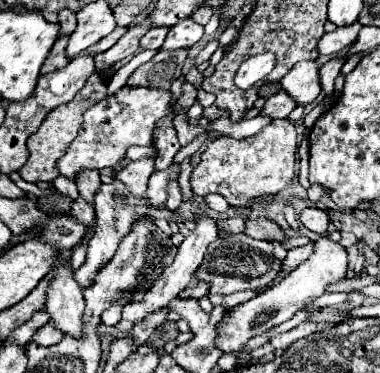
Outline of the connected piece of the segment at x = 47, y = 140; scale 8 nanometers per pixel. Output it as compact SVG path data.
M97 74L89 76L87 84L75 94L75 98L69 102L69 104L61 104L57 106L55 110L51 110L43 124L39 126L39 130L35 134L29 136L27 140L27 148L29 148L29 160L25 162L23 168L19 168L19 176L25 180L25 182L31 182L31 184L37 184L37 182L53 182L59 172L57 172L57 160L65 154L65 148L69 148L69 144L75 140L77 136L77 130L81 126L81 116L85 112L85 108L91 108L93 104L97 104L97 100L103 100L105 98L105 92L107 92L107 86L105 82L101 82L101 78Z

